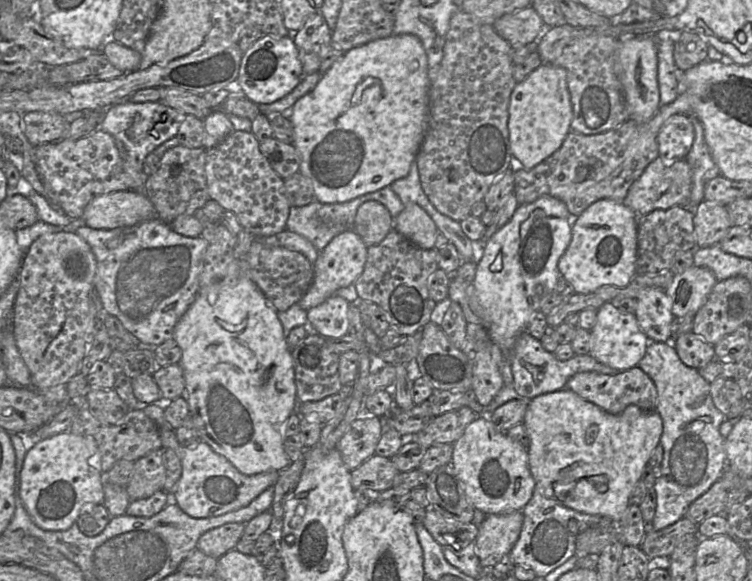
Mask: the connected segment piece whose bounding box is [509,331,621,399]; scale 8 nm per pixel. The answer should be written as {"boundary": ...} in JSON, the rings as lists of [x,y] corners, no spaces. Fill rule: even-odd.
{"boundary":[[[523,331],[518,336],[509,360],[513,376],[513,388],[518,395],[527,399],[565,388],[569,378],[578,372],[597,372],[610,375],[621,372],[598,362],[589,354],[575,354],[568,360],[558,360],[553,353],[546,351],[540,341],[531,336],[527,331]]]}

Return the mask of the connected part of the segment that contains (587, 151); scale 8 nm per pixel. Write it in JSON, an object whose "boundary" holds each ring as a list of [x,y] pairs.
{"boundary":[[[681,91],[672,103],[661,105],[656,114],[646,122],[627,119],[617,128],[596,135],[583,135],[570,131],[560,148],[551,156],[530,170],[521,169],[514,172],[513,193],[519,205],[534,202],[539,197],[547,195],[563,201],[569,213],[578,217],[598,200],[611,199],[622,202],[632,184],[642,175],[646,167],[659,157],[658,133],[665,121],[674,114],[694,115],[687,92]]]}

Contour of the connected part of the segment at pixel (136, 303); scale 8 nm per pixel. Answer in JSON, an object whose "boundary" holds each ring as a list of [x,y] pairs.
{"boundary":[[[81,218],[67,226],[39,220],[15,232],[25,255],[38,237],[60,231],[75,232],[91,247],[96,258],[94,287],[106,313],[117,317],[123,327],[143,343],[158,346],[173,338],[174,327],[200,289],[200,274],[209,245],[205,239],[177,234],[158,218],[111,230],[92,229]]]}

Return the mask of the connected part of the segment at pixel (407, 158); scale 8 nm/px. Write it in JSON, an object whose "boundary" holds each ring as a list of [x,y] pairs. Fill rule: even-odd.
{"boundary":[[[412,34],[391,35],[387,38],[371,41],[359,47],[352,48],[338,59],[323,75],[316,86],[303,97],[301,97],[290,111],[290,121],[294,130],[294,146],[299,157],[299,172],[308,178],[313,186],[315,201],[320,203],[344,203],[351,201],[362,195],[376,192],[393,182],[408,175],[411,164],[416,161],[425,137],[428,114],[429,114],[429,90],[430,82],[428,78],[428,58],[421,40]],[[366,78],[376,78],[379,83],[374,83],[366,87],[361,94],[361,99],[357,104],[352,103],[352,97],[356,87]]]}

